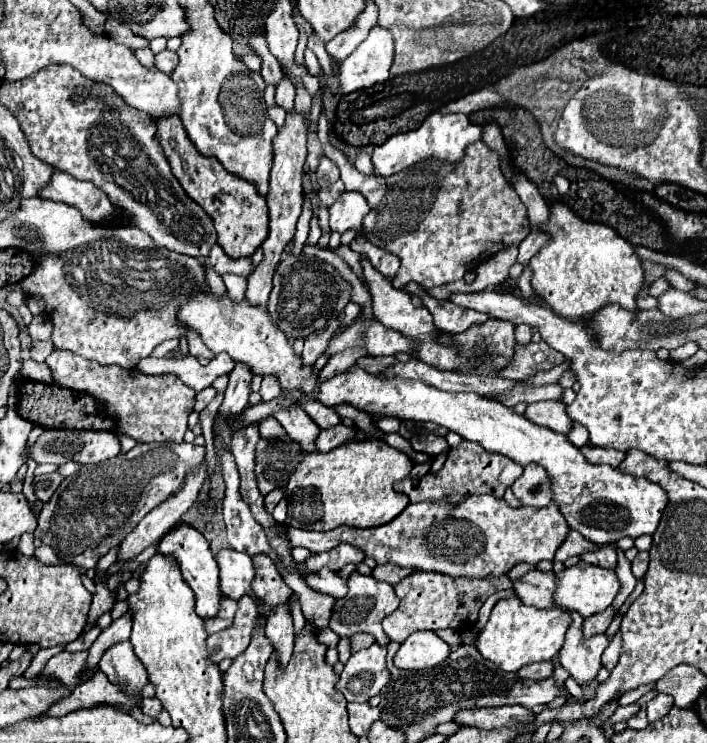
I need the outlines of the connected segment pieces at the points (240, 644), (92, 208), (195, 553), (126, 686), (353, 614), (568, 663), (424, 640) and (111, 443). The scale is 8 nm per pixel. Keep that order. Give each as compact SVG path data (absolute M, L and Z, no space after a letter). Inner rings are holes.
M243 595L237 601L237 613L233 625L227 627L225 631L207 637L209 659L213 663L219 663L223 659L235 659L237 655L241 655L247 649L257 623L259 623L257 605L249 595Z
M57 171L51 177L51 183L41 191L41 197L77 207L83 217L95 223L105 223L117 211L117 207L107 199L107 195L103 195L103 191L99 191L99 187L79 181L65 171Z
M177 523L171 531L167 531L167 535L163 535L157 543L157 553L161 555L167 555L167 557L173 557L185 583L193 589L195 593L195 601L197 601L197 613L199 617L213 617L219 609L219 569L217 569L217 563L215 563L215 557L209 549L209 543L207 539L197 531L193 529L189 523Z
M123 641L113 645L111 649L105 651L105 655L99 661L101 671L109 677L111 683L119 685L121 691L131 697L141 701L143 687L149 683L147 681L147 671L139 659L135 659L131 641Z
M353 573L349 579L347 579L347 595L343 599L337 599L335 605L333 605L333 611L331 611L331 621L329 621L329 627L333 629L333 625L341 625L335 633L339 637L349 637L353 633L371 633L379 645L387 645L389 639L385 637L383 629L381 629L381 619L387 615L387 613L393 613L397 607L399 607L399 597L395 595L393 587L389 583L383 583L383 581L377 581L373 579L371 575L361 575L361 573Z
M571 611L569 615L573 621L567 631L565 645L559 651L559 661L579 685L585 685L597 677L599 667L601 667L601 655L609 645L609 637L603 633L603 635L595 637L595 639L599 639L597 645L585 645L585 639L581 633L583 617L575 615L575 611Z
M417 631L401 645L395 655L399 669L419 671L443 663L449 657L449 645L435 631Z
M45 429L43 435L35 441L33 459L37 463L55 463L63 465L69 461L81 463L81 465L95 465L103 459L111 459L121 453L121 443L117 435L111 435L109 431L75 431L75 429Z

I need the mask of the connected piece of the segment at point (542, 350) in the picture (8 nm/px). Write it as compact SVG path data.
M529 343L525 347L515 345L515 357L507 365L507 371L501 373L501 377L521 381L533 371L551 369L553 365L559 365L563 361L565 361L565 355L547 347L545 343Z

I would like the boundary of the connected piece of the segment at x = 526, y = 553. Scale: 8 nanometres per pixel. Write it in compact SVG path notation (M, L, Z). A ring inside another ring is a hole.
M467 495L467 499L457 505L453 505L449 497L439 501L411 503L393 521L371 529L339 525L333 531L315 533L289 527L289 539L291 547L307 547L311 553L331 551L343 541L359 547L377 563L393 563L399 567L435 571L451 577L499 577L519 563L537 565L541 559L553 559L557 547L567 537L567 531L567 521L555 503L549 503L547 507L513 509L503 497L495 499L493 495ZM465 529L467 541L463 539Z

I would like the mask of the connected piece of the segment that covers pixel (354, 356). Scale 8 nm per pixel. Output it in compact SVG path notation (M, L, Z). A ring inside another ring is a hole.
M347 349L347 351L341 351L339 355L335 355L335 357L331 357L327 361L327 365L319 371L319 377L321 379L331 379L331 375L339 375L339 373L347 371L363 355L367 355L363 349Z

